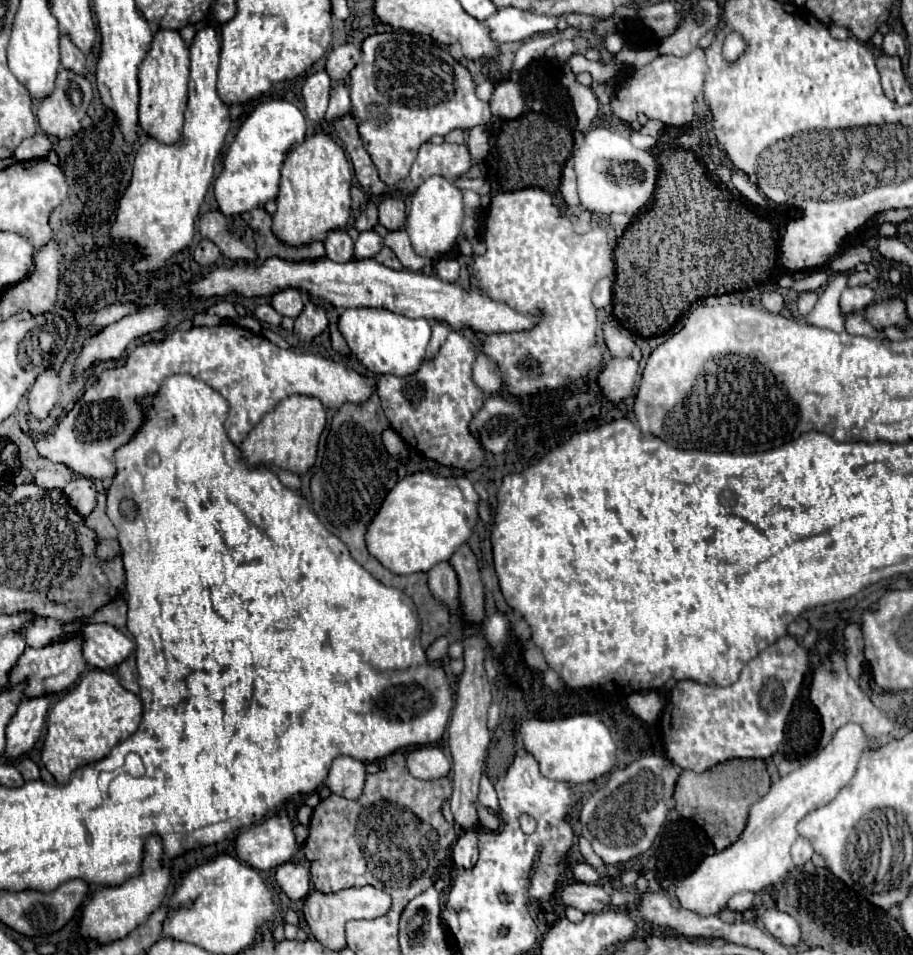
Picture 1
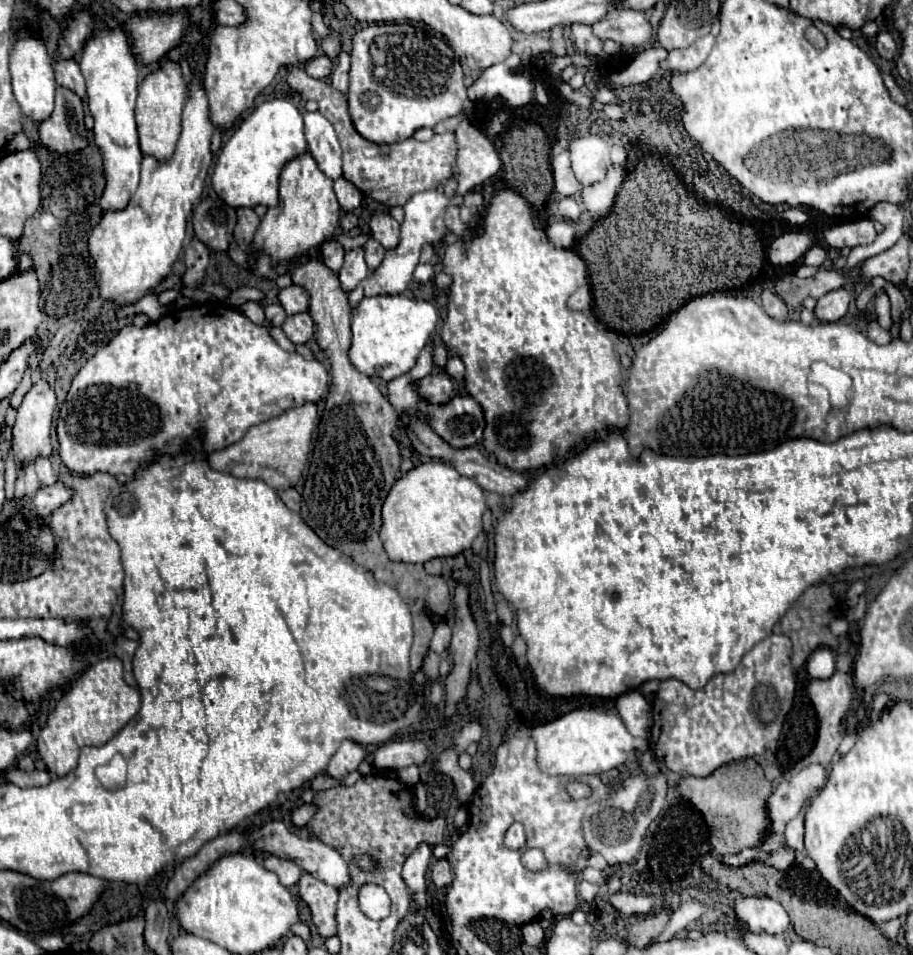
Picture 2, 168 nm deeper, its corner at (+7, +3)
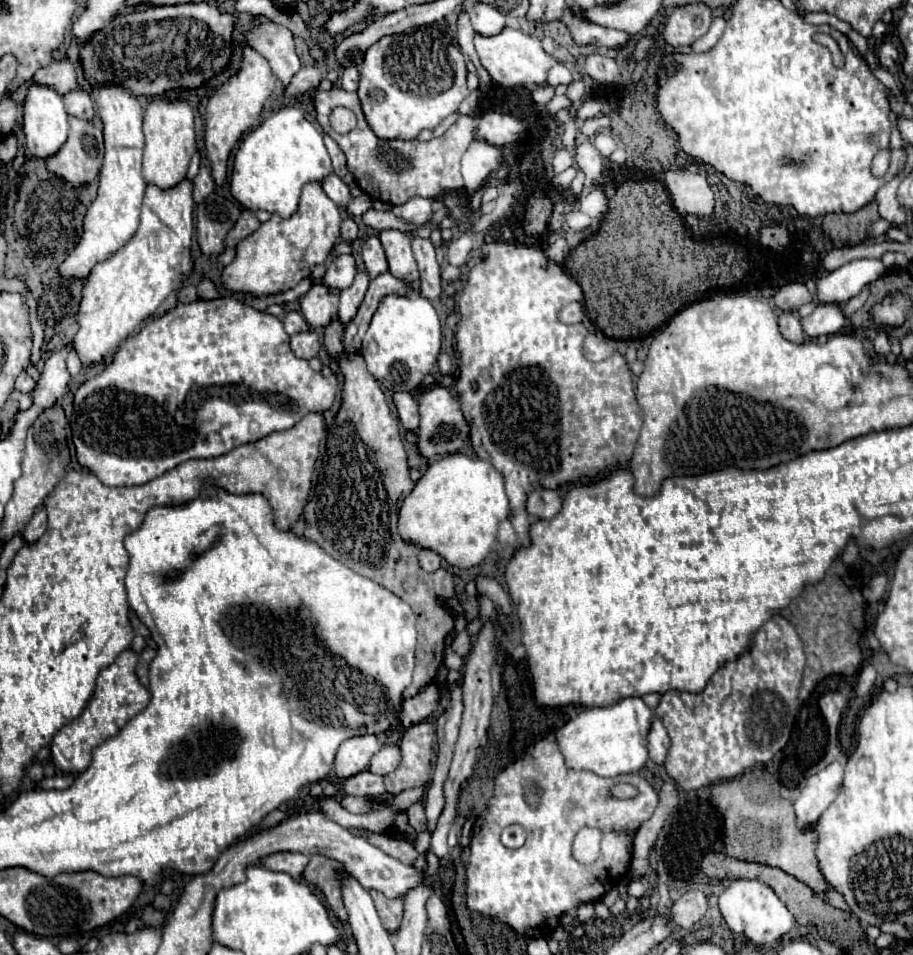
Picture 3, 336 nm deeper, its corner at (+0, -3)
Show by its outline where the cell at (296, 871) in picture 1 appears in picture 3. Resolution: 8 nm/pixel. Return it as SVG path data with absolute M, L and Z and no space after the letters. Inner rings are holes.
M284 851L284 853L274 853L274 855L268 855L264 859L264 867L270 869L270 871L282 871L282 873L288 873L292 879L300 879L304 869L308 865L308 857L302 855L302 853L290 853L290 851Z

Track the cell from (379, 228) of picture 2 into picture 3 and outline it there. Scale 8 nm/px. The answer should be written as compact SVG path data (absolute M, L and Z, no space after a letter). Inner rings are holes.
M384 229L384 231L380 231L380 241L386 251L390 273L394 277L406 279L412 285L412 289L418 291L420 289L418 267L416 267L414 255L412 255L410 237L402 231L396 231L396 229Z

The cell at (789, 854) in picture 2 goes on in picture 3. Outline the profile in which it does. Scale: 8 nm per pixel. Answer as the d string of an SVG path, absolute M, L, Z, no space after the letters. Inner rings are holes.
M750 769L744 775L710 787L712 805L724 817L724 851L728 857L740 861L762 863L778 867L798 881L806 883L816 893L826 891L826 881L818 871L818 861L814 855L816 831L800 833L796 829L794 807L788 799L780 795L780 783L766 769Z

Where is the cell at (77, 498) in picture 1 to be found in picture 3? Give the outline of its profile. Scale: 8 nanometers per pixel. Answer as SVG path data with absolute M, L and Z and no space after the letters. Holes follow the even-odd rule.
M40 505L24 529L26 543L34 543L34 539L38 539L46 531L46 517L46 505Z

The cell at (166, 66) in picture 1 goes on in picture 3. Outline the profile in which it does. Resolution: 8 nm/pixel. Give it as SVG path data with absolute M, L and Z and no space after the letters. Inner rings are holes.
M154 97L146 111L144 111L144 167L142 175L146 183L154 183L158 187L174 187L186 177L190 157L196 149L194 137L194 115L192 107L186 99L168 99L168 97Z

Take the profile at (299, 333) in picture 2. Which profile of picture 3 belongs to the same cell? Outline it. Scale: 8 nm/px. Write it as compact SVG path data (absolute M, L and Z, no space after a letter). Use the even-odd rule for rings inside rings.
M308 329L308 331L300 331L296 335L292 335L292 343L290 343L292 351L302 357L302 359L312 359L318 355L318 349L320 349L320 341L318 341L318 335Z

